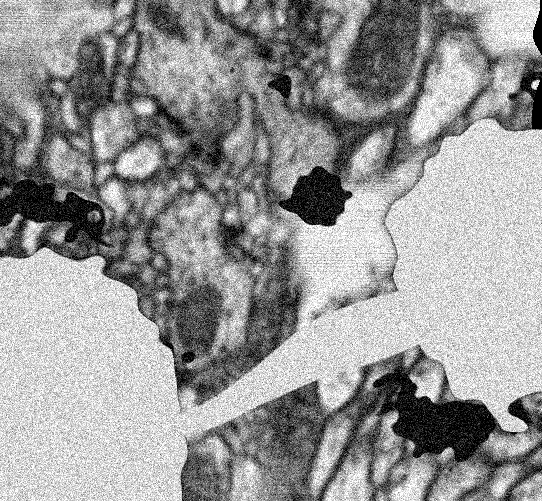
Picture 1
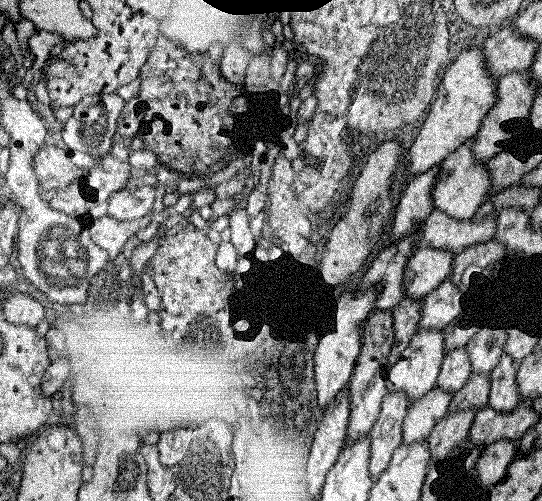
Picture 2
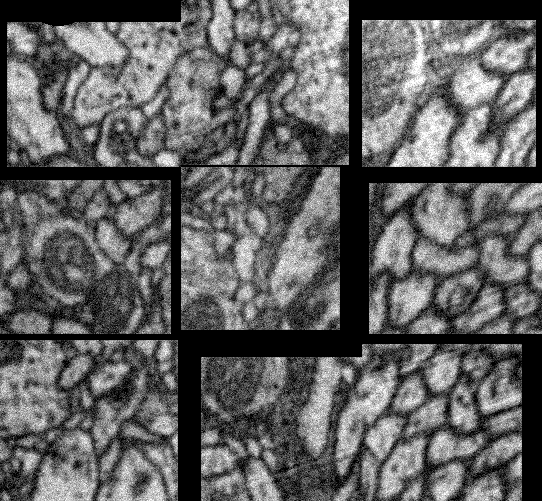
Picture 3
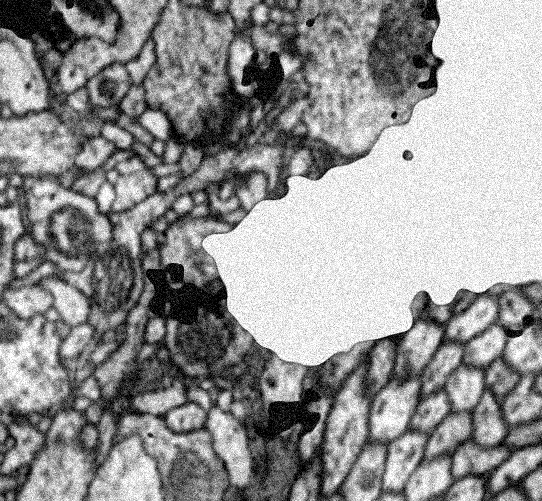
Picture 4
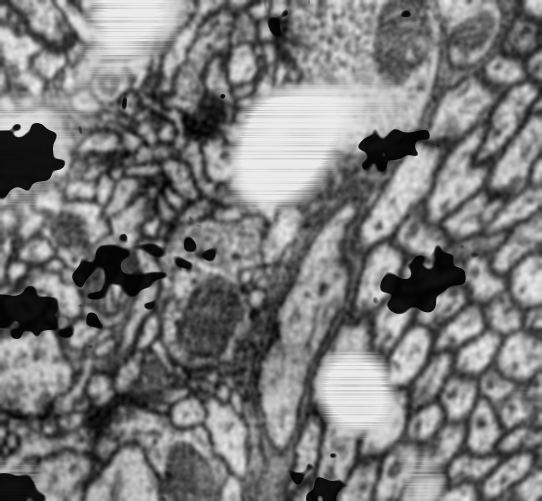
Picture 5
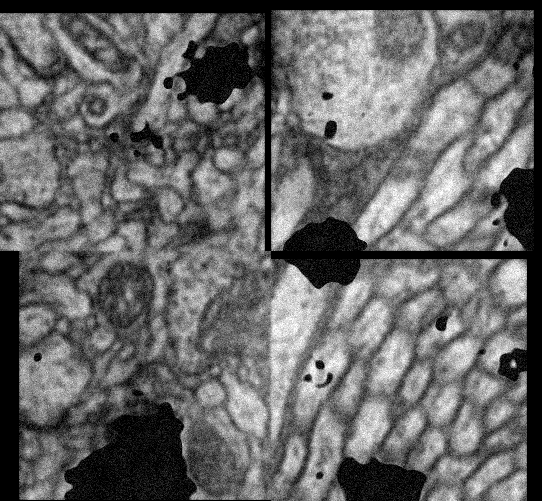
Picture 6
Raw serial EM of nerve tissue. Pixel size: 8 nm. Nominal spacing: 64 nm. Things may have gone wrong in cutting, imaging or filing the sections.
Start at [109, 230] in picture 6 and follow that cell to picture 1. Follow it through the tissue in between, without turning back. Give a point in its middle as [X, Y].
[149, 156]

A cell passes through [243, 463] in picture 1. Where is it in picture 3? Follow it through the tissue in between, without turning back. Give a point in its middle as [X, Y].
[268, 499]

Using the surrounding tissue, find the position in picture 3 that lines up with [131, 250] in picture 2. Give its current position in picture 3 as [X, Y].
[139, 259]

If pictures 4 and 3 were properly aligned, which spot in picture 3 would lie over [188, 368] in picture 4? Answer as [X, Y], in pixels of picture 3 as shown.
[217, 406]

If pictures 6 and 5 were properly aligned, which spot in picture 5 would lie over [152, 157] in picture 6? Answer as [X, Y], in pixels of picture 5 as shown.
[164, 132]

